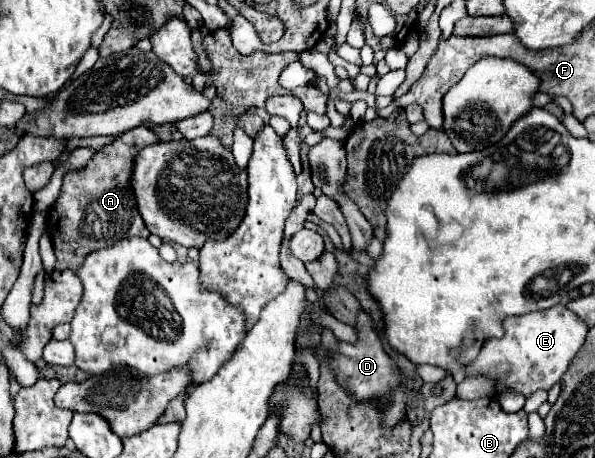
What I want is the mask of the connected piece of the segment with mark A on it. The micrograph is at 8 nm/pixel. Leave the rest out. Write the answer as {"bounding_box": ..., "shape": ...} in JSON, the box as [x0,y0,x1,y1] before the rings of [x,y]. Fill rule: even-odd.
{"bounding_box":[47,128,159,272],"shape":[[[133,128],[99,150],[85,168],[71,170],[63,176],[63,186],[57,202],[51,208],[51,218],[47,214],[47,234],[51,236],[57,256],[55,270],[75,272],[83,264],[83,258],[99,248],[109,248],[111,244],[129,236],[149,236],[143,218],[135,208],[129,176],[131,158],[135,152],[155,142],[159,142],[159,138],[149,128]]]}

